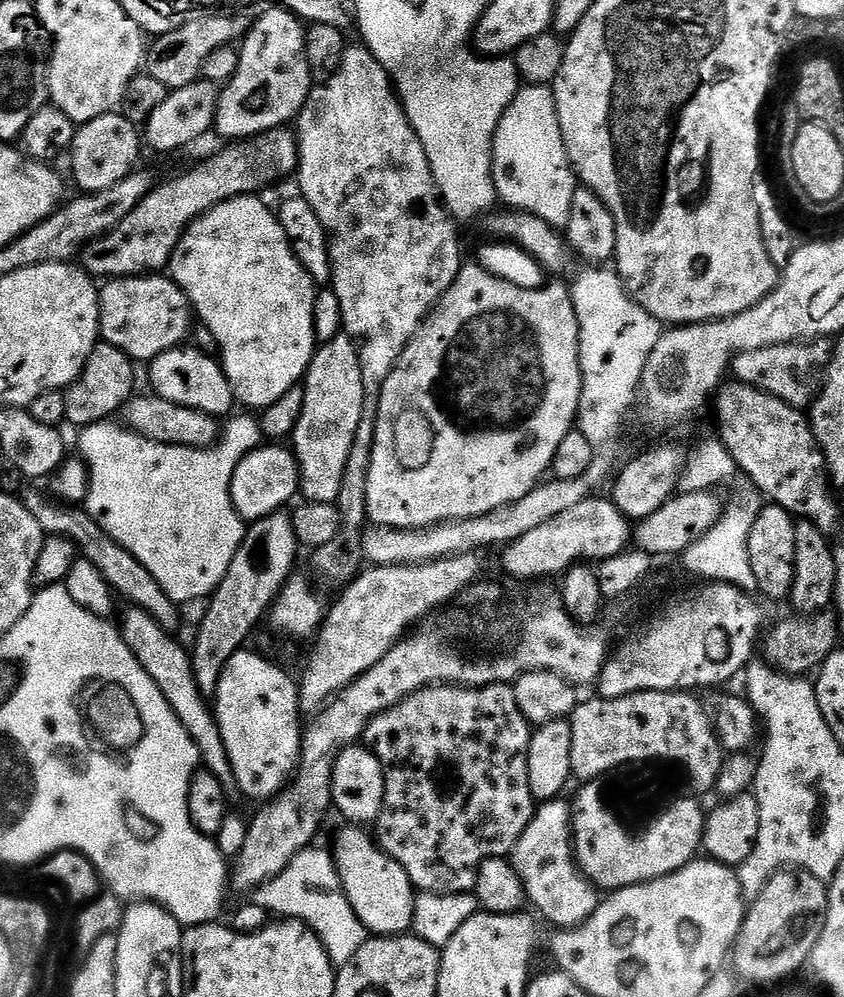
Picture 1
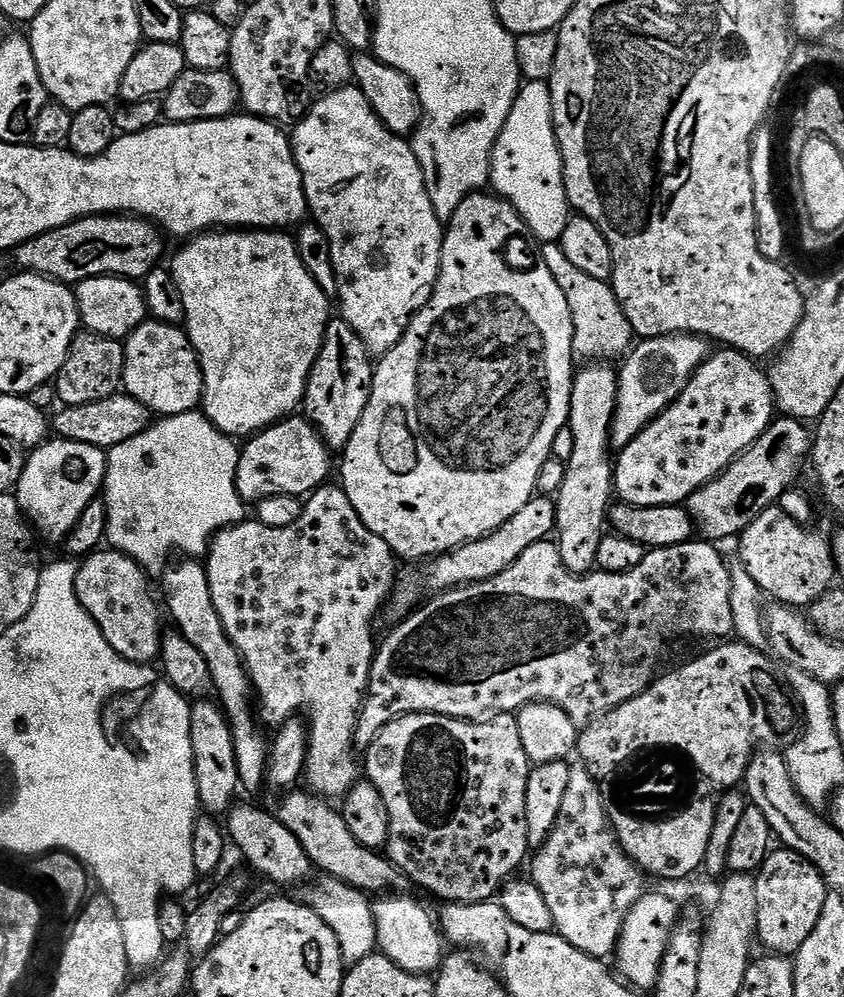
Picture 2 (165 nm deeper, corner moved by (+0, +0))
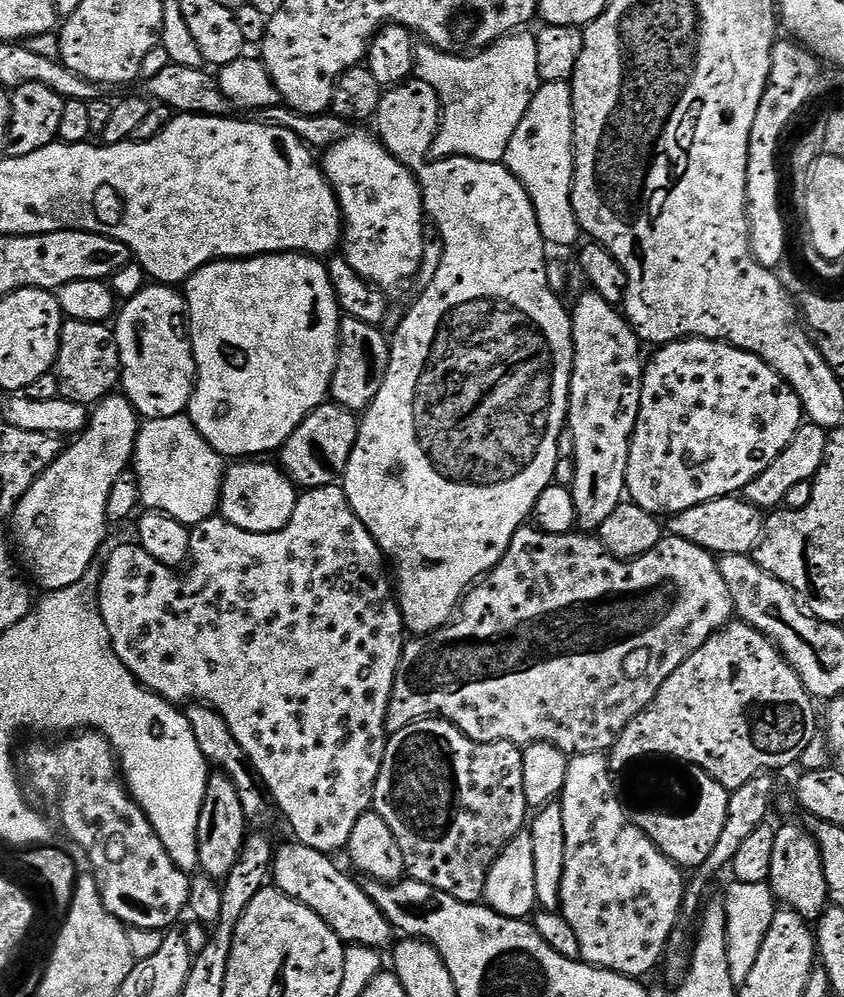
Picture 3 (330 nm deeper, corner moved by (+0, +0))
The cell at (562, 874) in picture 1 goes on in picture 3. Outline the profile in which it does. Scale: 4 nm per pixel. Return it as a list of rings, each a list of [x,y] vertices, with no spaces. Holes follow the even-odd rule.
[[[595,752],[569,759],[566,786],[560,791],[562,823],[566,829],[566,870],[562,870],[560,915],[570,922],[578,938],[580,959],[598,968],[609,968],[623,976],[644,978],[669,947],[672,933],[682,917],[684,907],[685,873],[652,839],[636,825],[635,819],[624,809],[616,793],[612,765],[607,755]]]

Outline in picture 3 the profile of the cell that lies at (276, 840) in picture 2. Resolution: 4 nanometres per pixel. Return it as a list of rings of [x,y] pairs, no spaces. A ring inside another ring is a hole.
[[[299,842],[291,843],[292,844],[284,844],[281,848],[279,845],[279,847],[275,849],[270,873],[275,887],[279,888],[282,894],[286,894],[290,898],[302,902],[310,910],[314,910],[314,914],[318,914],[318,918],[322,918],[322,922],[329,924],[338,934],[338,938],[344,941],[345,945],[362,944],[365,948],[384,950],[384,947],[386,947],[385,949],[387,949],[389,945],[393,943],[393,926],[382,914],[382,910],[378,910],[376,903],[368,897],[363,883],[361,883],[359,879],[356,879],[357,881],[351,880],[351,878],[332,861],[335,859],[333,859],[329,853],[319,852]]]

